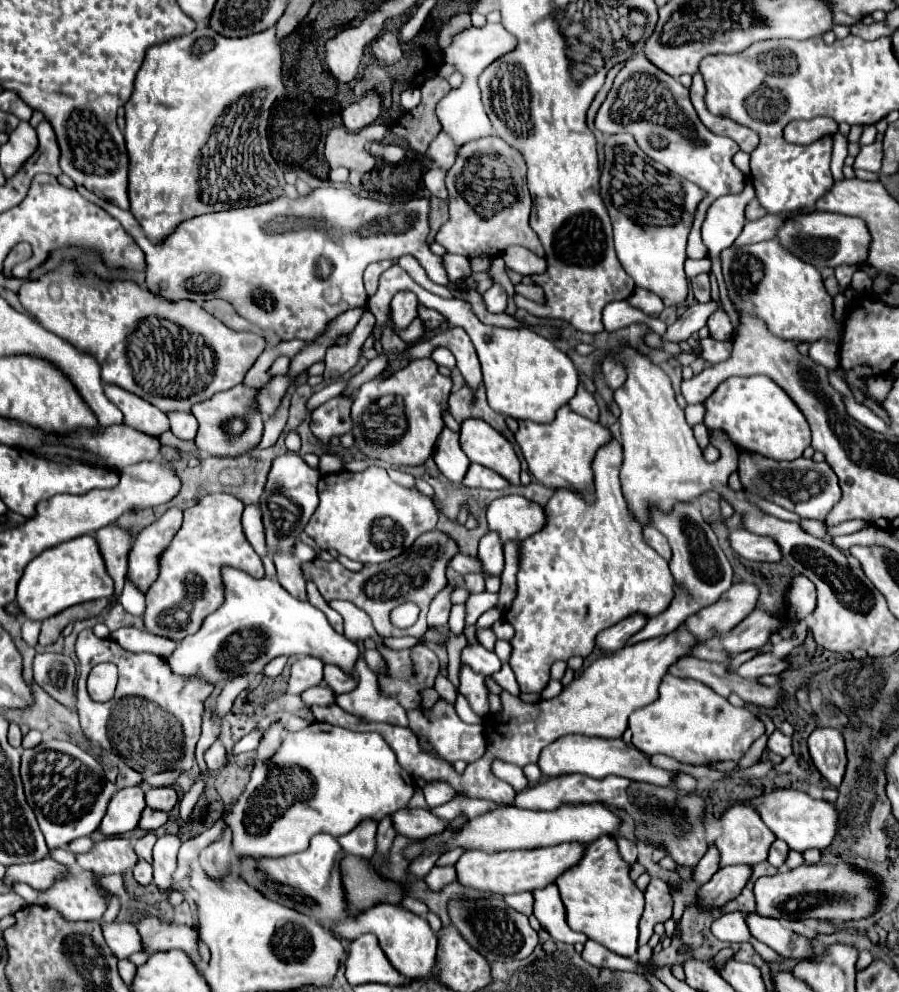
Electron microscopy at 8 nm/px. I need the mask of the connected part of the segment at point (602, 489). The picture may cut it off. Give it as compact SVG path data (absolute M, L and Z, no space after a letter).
M612 437L606 445L602 445L602 449L598 449L592 461L594 501L588 503L580 493L572 493L570 489L558 489L544 507L548 515L546 527L520 543L516 575L518 595L504 619L516 629L516 635L510 641L510 665L522 693L540 693L550 681L550 665L554 661L570 659L572 655L588 657L594 649L594 637L602 629L634 613L642 613L648 619L656 617L658 613L666 611L668 603L674 599L674 589L678 583L668 569L668 561L642 541L642 527L636 517L632 517L622 493L620 467L622 445Z

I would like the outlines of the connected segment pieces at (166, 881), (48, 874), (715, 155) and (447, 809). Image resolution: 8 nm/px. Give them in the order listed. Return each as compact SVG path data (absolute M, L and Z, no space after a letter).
M164 835L154 845L154 881L160 889L170 889L172 885L172 873L176 871L176 853L180 849L180 837L178 835Z
M46 857L44 861L36 861L36 863L6 867L6 875L2 881L8 889L12 889L16 883L26 883L34 889L48 889L54 883L54 879L64 871L70 869Z
M644 55L626 61L626 65L616 75L610 93L596 115L596 129L606 135L622 131L634 135L648 157L706 191L706 197L698 203L698 209L694 213L696 217L688 237L686 253L690 259L707 257L708 250L700 237L706 209L714 199L730 193L740 193L744 189L744 175L732 161L732 157L740 151L738 143L730 141L728 137L710 133L698 119L690 103L688 89L668 73L662 73Z
M456 795L454 799L450 799L448 803L434 807L432 813L436 813L436 817L442 817L444 821L452 821L456 817L478 817L480 813L486 813L490 809L496 809L498 805L492 801L482 801L482 799L470 799L470 797L462 797Z

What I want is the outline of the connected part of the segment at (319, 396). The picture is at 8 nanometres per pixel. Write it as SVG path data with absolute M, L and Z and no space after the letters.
M338 379L337 381L325 386L323 389L314 393L307 401L307 408L309 411L314 410L326 401L341 395L346 387L346 381Z

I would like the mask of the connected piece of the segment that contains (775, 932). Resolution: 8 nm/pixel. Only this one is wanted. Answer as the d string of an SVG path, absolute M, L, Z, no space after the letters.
M748 913L746 915L746 923L750 933L766 943L768 947L772 947L776 953L788 957L788 959L796 959L796 961L804 961L806 957L816 957L810 939L794 933L792 929L782 927L782 923L778 919L766 919L758 913Z

